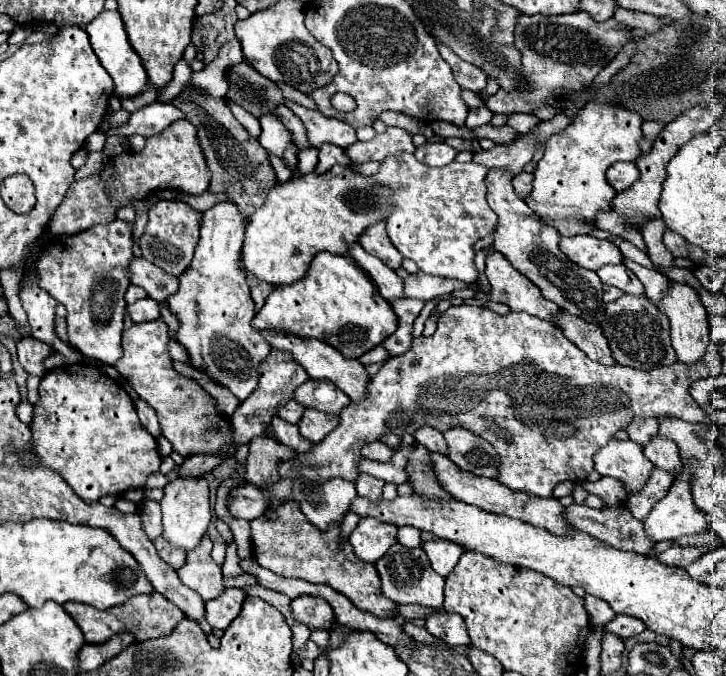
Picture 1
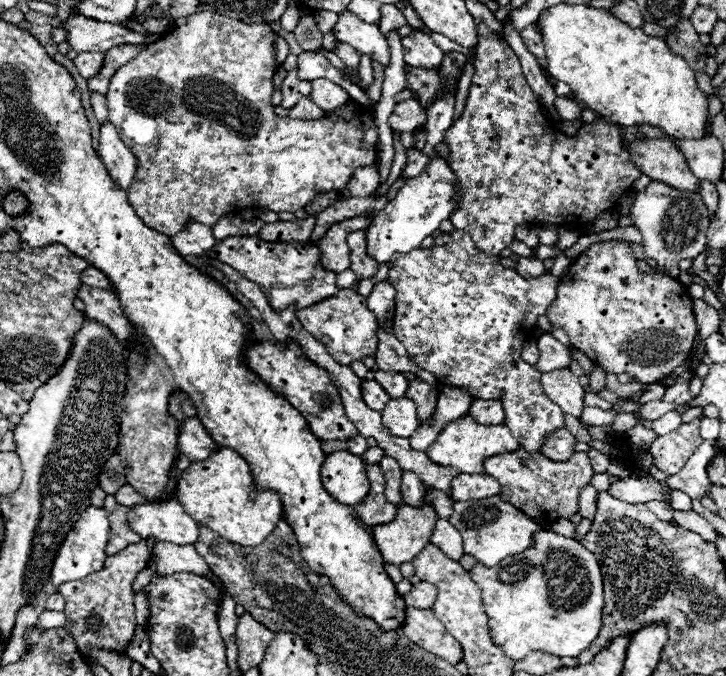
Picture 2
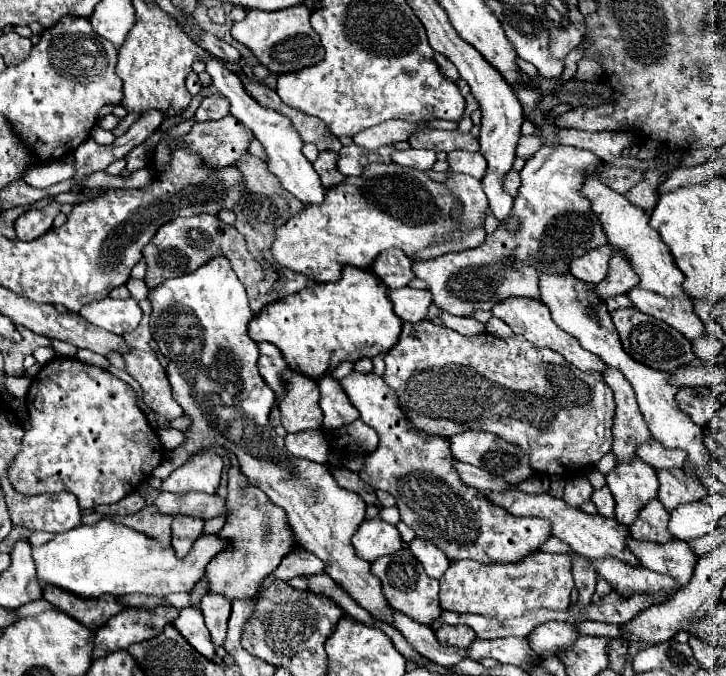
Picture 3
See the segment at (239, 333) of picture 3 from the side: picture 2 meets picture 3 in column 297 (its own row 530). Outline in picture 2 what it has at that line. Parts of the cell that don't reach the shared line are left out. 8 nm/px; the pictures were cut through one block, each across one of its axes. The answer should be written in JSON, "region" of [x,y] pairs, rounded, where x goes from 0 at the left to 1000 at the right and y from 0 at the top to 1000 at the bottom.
{"region":[[[678,734],[667,740],[625,743],[625,760],[617,766],[617,772],[634,787],[639,802],[639,820],[653,822],[656,831],[669,834],[672,840],[683,837],[697,822],[713,820],[725,814],[727,808],[733,808],[733,790],[747,784],[744,775],[738,775],[719,754],[689,740],[689,734]]]}

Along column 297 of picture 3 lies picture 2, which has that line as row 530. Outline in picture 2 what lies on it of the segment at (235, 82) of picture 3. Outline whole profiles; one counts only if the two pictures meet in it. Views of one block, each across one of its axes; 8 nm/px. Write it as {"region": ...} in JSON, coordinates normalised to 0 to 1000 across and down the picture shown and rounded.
{"region":[[[245,740],[223,746],[185,746],[176,754],[176,778],[196,799],[215,796],[245,808],[267,805],[273,796],[273,775],[259,763]]]}

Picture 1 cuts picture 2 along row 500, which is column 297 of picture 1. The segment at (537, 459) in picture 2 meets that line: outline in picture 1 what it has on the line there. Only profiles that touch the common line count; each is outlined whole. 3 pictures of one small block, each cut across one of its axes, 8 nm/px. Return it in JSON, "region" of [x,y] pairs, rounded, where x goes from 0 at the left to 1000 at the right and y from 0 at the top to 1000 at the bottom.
{"region":[[[399,746],[397,751],[388,751],[388,769],[380,766],[380,772],[366,772],[366,766],[353,766],[344,772],[344,778],[350,825],[361,840],[369,840],[391,855],[416,855],[430,864],[452,864],[463,876],[482,885],[493,902],[518,908],[521,914],[545,914],[548,893],[537,891],[526,879],[515,834],[499,831],[479,802],[468,808],[468,775],[455,778],[452,787],[441,787],[435,778],[421,772],[421,763],[410,754],[410,749]]]}

